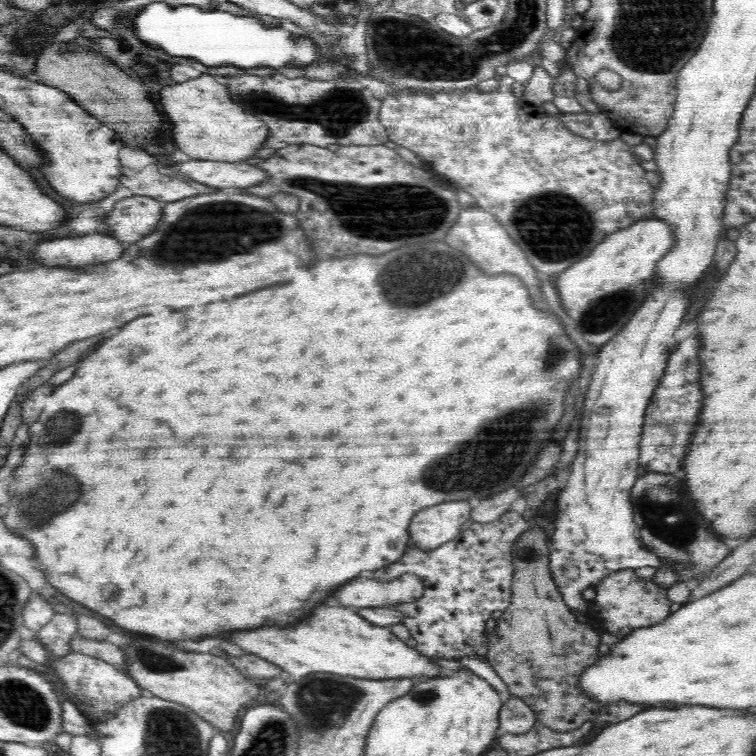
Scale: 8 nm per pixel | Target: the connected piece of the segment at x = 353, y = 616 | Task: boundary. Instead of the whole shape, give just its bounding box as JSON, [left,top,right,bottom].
[228,606,442,684]

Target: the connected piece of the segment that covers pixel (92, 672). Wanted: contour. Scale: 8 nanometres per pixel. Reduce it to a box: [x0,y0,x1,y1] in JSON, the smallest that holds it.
[51,652,144,721]

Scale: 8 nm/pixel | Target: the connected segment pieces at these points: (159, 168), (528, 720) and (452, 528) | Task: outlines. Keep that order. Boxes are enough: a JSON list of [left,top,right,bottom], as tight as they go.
[[119,164,217,203],[499,696,536,733],[408,500,472,550]]

